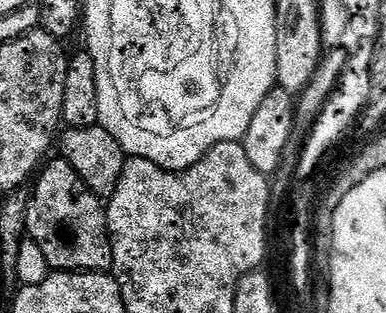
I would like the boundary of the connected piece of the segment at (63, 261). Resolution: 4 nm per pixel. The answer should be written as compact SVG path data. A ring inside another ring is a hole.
M54 159L39 173L35 181L35 190L27 197L26 236L37 247L51 265L52 270L64 273L97 273L111 269L111 238L107 236L107 214L104 202L87 186L62 159Z

